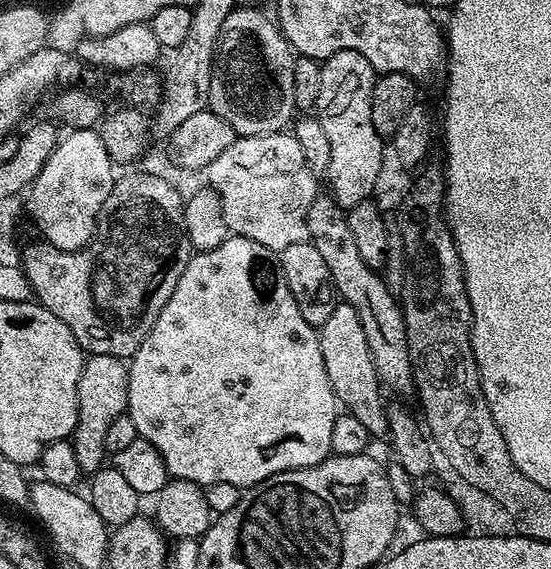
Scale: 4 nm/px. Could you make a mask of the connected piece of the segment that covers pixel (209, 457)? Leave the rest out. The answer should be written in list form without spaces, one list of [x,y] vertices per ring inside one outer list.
[[[227,236],[220,244],[216,244],[216,248],[197,251],[184,268],[184,276],[180,276],[176,292],[172,292],[168,304],[164,304],[160,316],[156,316],[156,324],[152,324],[148,336],[140,344],[134,357],[129,359],[128,365],[130,375],[126,408],[130,419],[132,424],[136,424],[139,438],[148,440],[148,444],[152,444],[156,452],[160,452],[171,478],[192,480],[203,488],[249,488],[268,480],[273,474],[315,466],[331,457],[332,424],[336,424],[338,419],[340,403],[332,392],[332,384],[328,384],[328,372],[324,372],[324,356],[320,356],[318,331],[308,324],[308,320],[304,320],[304,316],[300,316],[300,308],[296,308],[292,292],[288,292],[288,284],[278,267],[277,257],[268,248],[264,248],[264,244],[256,244],[256,240]]]

